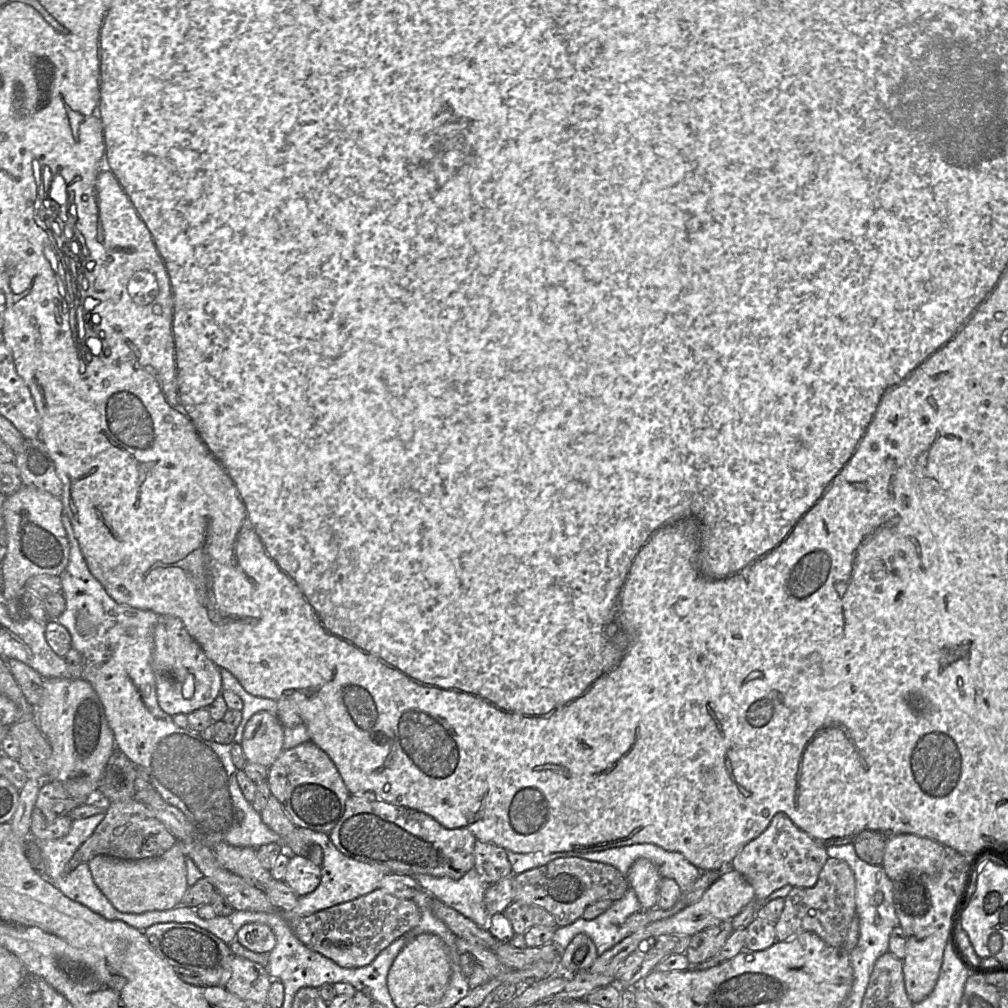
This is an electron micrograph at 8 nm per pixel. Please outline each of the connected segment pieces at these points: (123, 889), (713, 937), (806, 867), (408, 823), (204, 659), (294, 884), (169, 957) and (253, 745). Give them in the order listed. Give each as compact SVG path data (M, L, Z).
M177 841L157 857L130 861L98 855L88 865L94 883L114 908L122 913L140 914L154 910L171 910L181 904L188 889L185 860L182 843Z
M726 920L691 936L685 952L690 965L697 966L715 957L733 931L732 920Z
M777 813L768 827L756 838L749 841L732 859L728 868L738 871L751 884L755 892L754 901L763 901L772 892L785 885L811 887L829 856L823 845L814 841L806 832L797 827L784 813Z
M350 795L343 816L328 835L334 846L347 857L383 867L394 874L429 875L458 880L474 867L474 846L477 839L468 829L446 829L427 814L384 801Z
M159 615L154 627L152 669L160 708L170 716L190 714L208 708L222 694L220 668L204 653L182 621L170 615Z
M291 855L284 882L299 896L312 893L320 884L321 867L305 856Z
M168 922L146 928L144 935L156 953L173 968L182 967L196 972L202 986L224 986L234 954L230 950L230 944L224 943L213 933L192 923Z
M261 711L248 720L240 744L247 762L269 768L284 751L283 743L284 730L277 716Z

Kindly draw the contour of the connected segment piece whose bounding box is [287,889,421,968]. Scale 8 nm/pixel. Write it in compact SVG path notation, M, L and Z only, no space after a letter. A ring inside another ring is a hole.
M377 889L349 902L335 905L302 918L287 918L296 937L309 949L331 959L344 968L369 965L375 957L396 939L419 925L421 911L412 900L399 899Z

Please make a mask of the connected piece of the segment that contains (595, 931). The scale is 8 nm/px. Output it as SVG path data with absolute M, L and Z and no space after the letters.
M629 886L622 898L614 900L612 905L596 918L586 920L580 917L567 926L556 927L552 943L563 952L577 934L586 934L595 944L599 956L630 934L626 920L631 914L641 910L635 891Z

